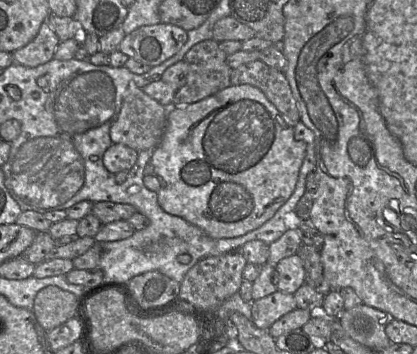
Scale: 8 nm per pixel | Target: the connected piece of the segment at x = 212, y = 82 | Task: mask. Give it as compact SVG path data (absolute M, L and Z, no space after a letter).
M213 39L194 45L183 59L187 64L186 84L176 91L173 105L187 106L231 86L232 69L226 58Z

